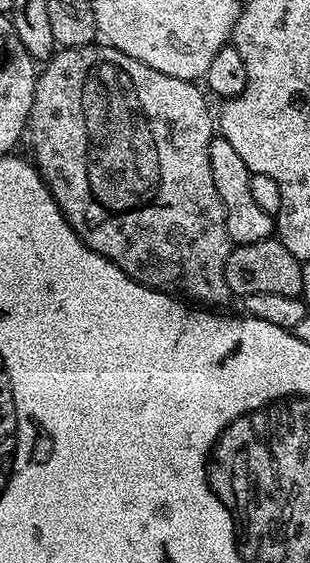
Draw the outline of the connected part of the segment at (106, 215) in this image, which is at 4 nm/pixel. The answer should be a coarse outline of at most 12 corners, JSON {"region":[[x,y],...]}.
{"region":[[57,49],[30,138],[64,219],[200,308],[232,241],[195,81]]}

